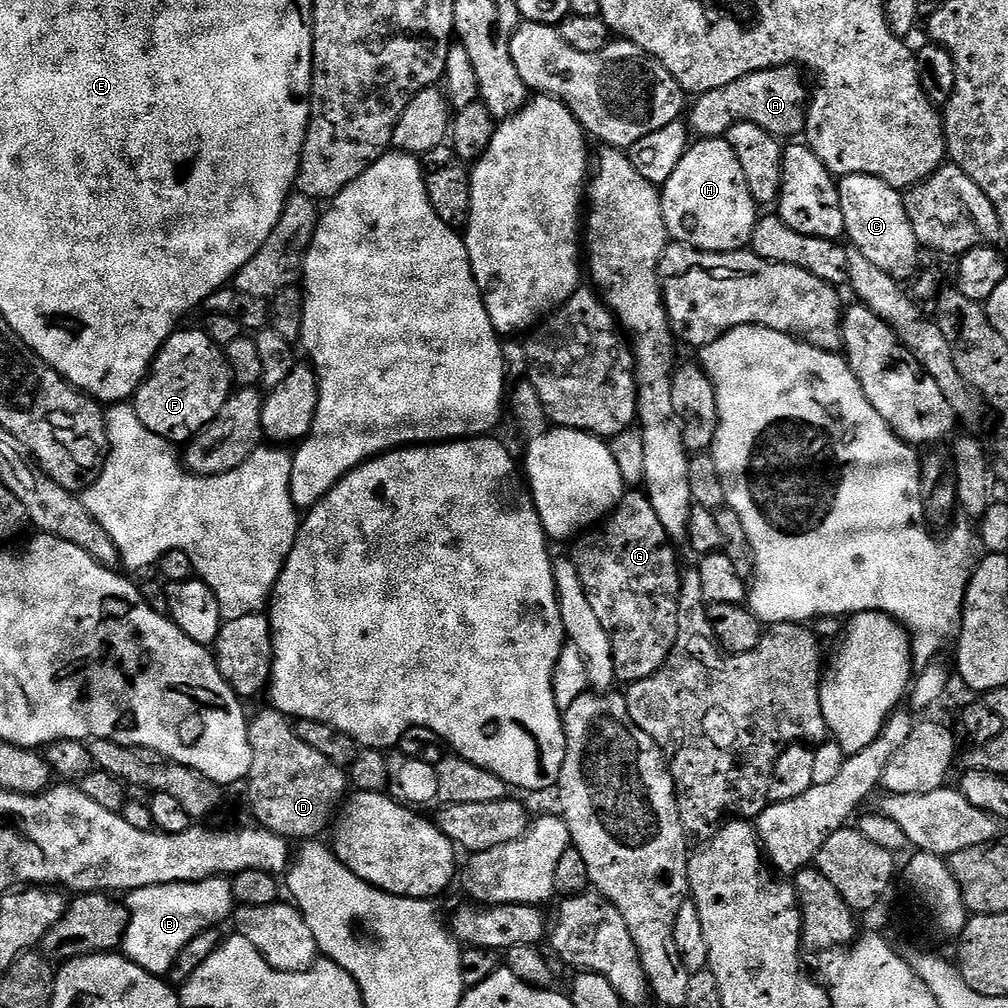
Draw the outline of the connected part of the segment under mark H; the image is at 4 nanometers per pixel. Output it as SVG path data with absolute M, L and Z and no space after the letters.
M727 138L697 139L675 167L674 174L662 185L660 201L666 230L677 244L689 244L700 252L738 252L747 249L752 243L752 231L758 219L758 205L746 186L742 162L738 162L738 154L734 154Z

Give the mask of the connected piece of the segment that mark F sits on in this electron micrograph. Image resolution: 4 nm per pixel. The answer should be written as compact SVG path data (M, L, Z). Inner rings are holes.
M176 331L160 347L159 354L152 359L152 367L148 369L148 377L140 383L140 389L137 390L134 397L136 416L144 423L146 430L158 434L162 439L176 446L180 446L180 443L183 445L185 442L191 441L193 436L200 435L222 410L222 406L226 406L226 402L234 391L232 371L227 358L224 357L224 348L213 342L207 331L184 331Z

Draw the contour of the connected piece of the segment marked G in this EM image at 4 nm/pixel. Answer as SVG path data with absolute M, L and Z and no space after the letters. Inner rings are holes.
M640 490L625 491L624 497L608 513L603 523L585 531L575 544L576 549L570 552L570 559L582 578L582 584L586 586L590 606L594 606L594 614L598 614L598 620L612 643L617 681L629 685L642 682L642 678L650 678L664 665L678 638L682 567L676 557L677 545L666 534L648 495Z

